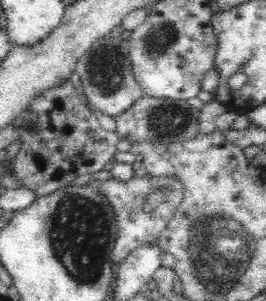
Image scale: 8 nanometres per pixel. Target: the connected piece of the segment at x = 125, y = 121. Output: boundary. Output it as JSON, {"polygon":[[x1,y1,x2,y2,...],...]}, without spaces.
{"polygon":[[147,94,139,96,133,105,114,115,116,134,121,139,129,139,135,143,150,140,152,143,165,143,171,140,187,141,197,137,199,130,199,109,191,106,187,100,169,99,165,97,151,97]]}

